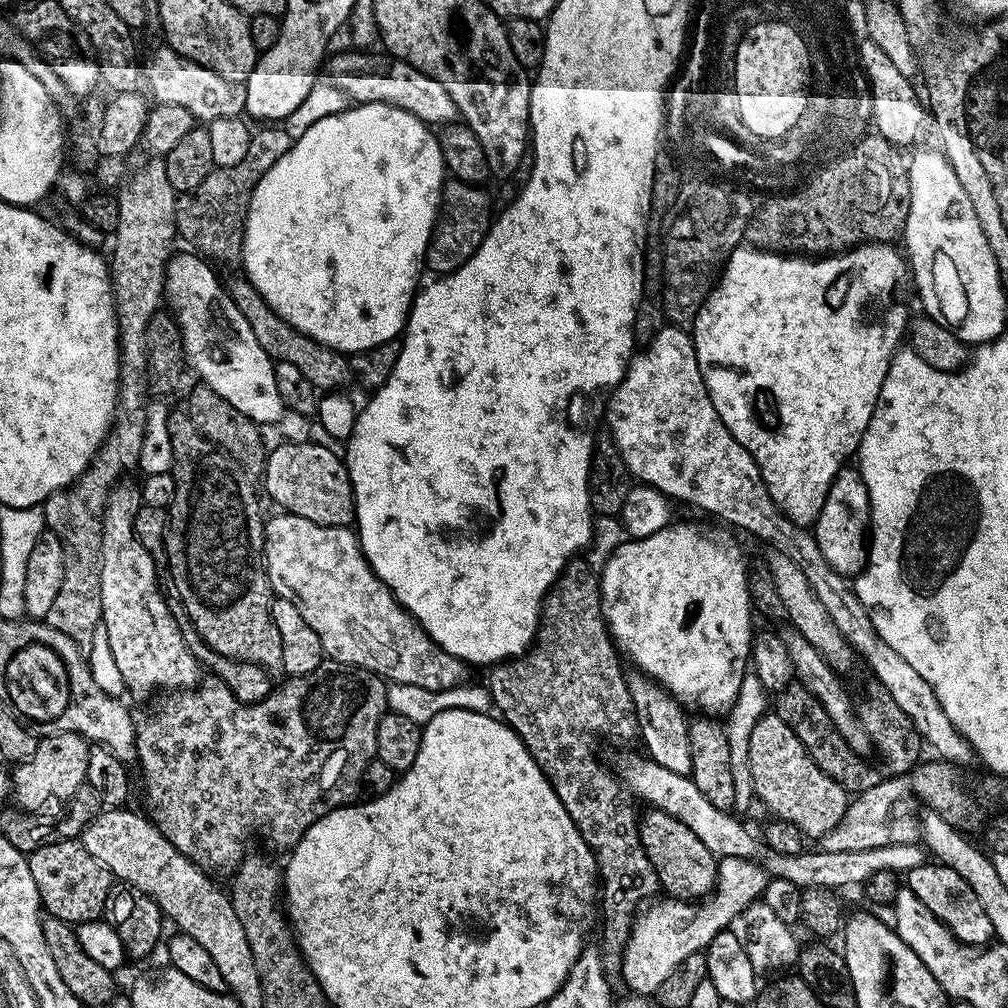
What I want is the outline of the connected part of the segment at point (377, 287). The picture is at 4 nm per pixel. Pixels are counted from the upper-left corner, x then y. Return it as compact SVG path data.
M374 102L356 104L349 106L344 112L330 114L330 118L314 122L314 126L306 130L306 134L295 137L289 152L282 154L282 158L278 158L278 162L274 162L274 166L270 166L270 170L262 174L250 198L244 227L243 275L282 319L290 322L290 326L294 326L302 334L322 342L322 346L330 346L345 354L355 354L396 340L408 322L408 311L412 309L412 301L416 299L418 285L421 283L420 268L422 272L426 264L428 245L432 230L436 226L436 213L440 210L440 192L445 183L446 169L439 135L429 125L423 124L417 116L410 114L410 110L402 110L393 104Z

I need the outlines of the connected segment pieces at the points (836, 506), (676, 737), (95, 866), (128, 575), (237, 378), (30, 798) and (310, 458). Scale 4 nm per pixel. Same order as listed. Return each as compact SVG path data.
M855 467L841 468L836 481L826 494L826 502L814 525L814 535L826 562L845 578L855 577L868 559L867 543L870 539L870 498Z
M636 670L627 677L628 689L636 707L638 717L638 736L644 739L643 751L649 760L658 762L658 766L666 766L666 770L674 770L674 774L689 775L692 771L690 758L690 740L688 738L689 721L684 720L685 709L655 680Z
M53 839L31 852L27 859L30 873L38 888L40 903L47 915L73 926L88 924L103 917L106 898L112 889L114 877L84 849L79 839Z
M121 482L112 489L104 507L102 522L102 554L100 555L100 585L102 586L102 626L110 642L110 654L114 654L114 663L124 679L125 689L131 692L152 692L155 688L164 690L191 690L196 687L202 673L180 633L180 624L172 617L164 596L160 593L160 584L156 581L156 560L153 553L138 542L134 520L142 503L140 488L137 485Z
M177 251L168 262L164 295L167 307L180 327L187 367L191 371L193 368L214 394L226 398L234 410L242 410L242 414L255 424L278 423L286 413L286 405L282 394L278 394L276 365L272 357L258 346L250 322L242 318L242 310L238 310L222 280L220 284L212 269L215 267L195 251L184 251L188 252Z
M63 732L62 734L58 734L57 736L45 736L43 739L39 741L36 745L36 752L30 759L17 763L15 765L14 771L10 776L10 792L14 797L16 795L15 803L19 805L21 809L25 812L31 812L33 814L44 814L44 811L47 810L48 807L51 806L52 800L64 800L63 802L71 801L72 797L76 795L77 792L81 791L85 787L86 784L86 762L88 761L88 749L90 747L89 741L85 740L84 737L79 736L76 732Z
M309 442L280 444L267 453L262 475L269 498L281 504L285 513L335 528L347 528L355 521L356 500L352 497L345 457L332 454L323 446Z

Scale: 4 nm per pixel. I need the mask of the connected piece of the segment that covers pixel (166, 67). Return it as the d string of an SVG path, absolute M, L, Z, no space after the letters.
M161 46L153 54L148 68L146 64L146 88L147 84L155 103L182 106L183 109L190 110L190 114L200 122L239 116L246 106L244 84L230 82L230 78L222 78L222 74L179 56L167 46Z

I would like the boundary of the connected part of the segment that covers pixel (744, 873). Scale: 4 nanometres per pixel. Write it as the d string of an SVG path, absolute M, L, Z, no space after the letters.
M722 856L716 865L715 889L707 898L699 903L675 898L649 903L633 919L632 933L624 947L622 977L632 987L629 989L647 997L655 994L662 981L678 967L678 962L695 952L704 952L716 934L727 929L744 908L763 897L765 883L766 873L755 860Z

